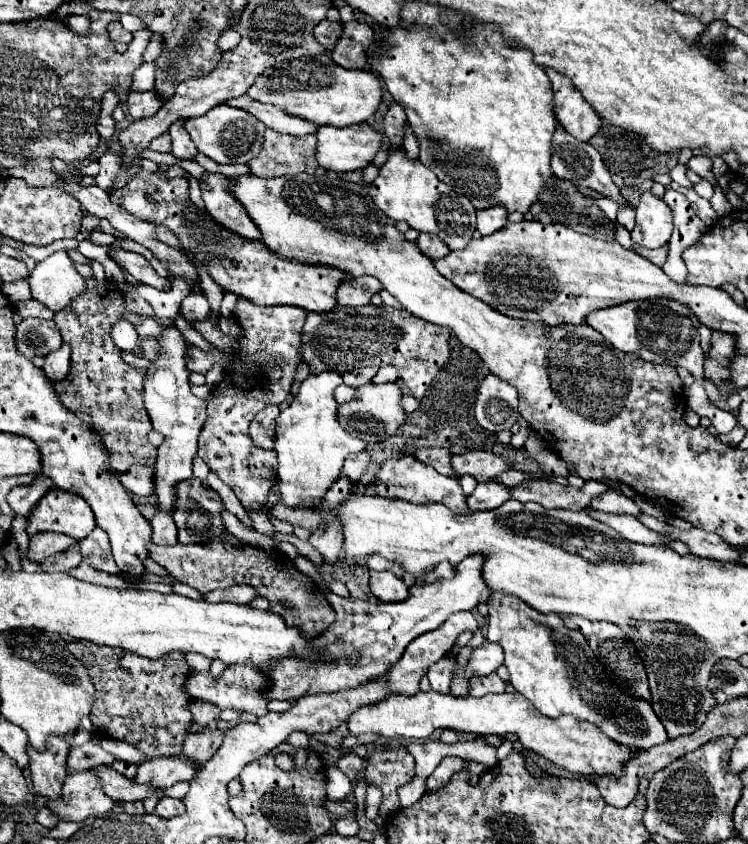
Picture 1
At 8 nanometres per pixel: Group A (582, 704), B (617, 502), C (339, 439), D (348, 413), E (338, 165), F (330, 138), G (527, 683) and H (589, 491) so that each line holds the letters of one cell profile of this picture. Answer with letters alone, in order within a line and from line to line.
A G
B
C
D
E F
H

